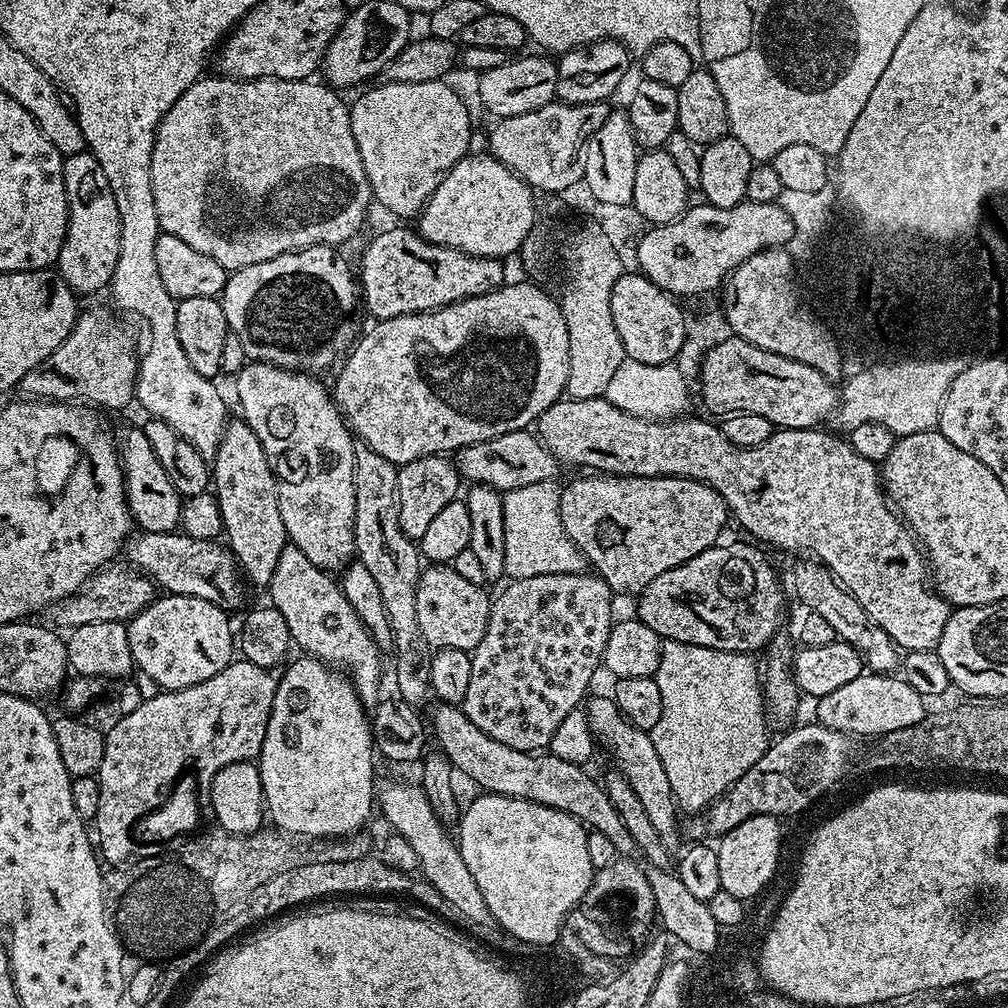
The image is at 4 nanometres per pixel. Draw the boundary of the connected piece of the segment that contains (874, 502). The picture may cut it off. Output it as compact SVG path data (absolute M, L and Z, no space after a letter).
M594 397L586 398L585 400L561 398L550 405L541 414L540 419L535 421L534 432L561 465L577 464L580 470L591 470L596 474L611 474L613 476L684 476L687 480L700 480L703 484L710 485L723 498L724 505L728 507L731 519L733 521L737 520L753 536L749 536L753 541L759 542L761 545L773 544L774 547L781 548L784 552L811 554L821 564L828 567L832 575L840 581L843 588L850 594L854 594L854 598L858 598L858 602L864 607L870 619L878 626L882 626L882 630L886 630L886 634L890 634L890 638L896 643L897 648L908 652L917 652L918 650L932 650L939 645L942 634L946 630L946 622L950 615L950 605L936 591L933 581L930 579L930 565L925 553L922 551L916 537L912 535L912 529L894 511L893 505L885 493L881 473L873 461L862 458L862 454L858 454L852 449L843 435L831 436L828 432L820 432L824 430L819 427L782 428L773 431L772 436L766 438L766 442L762 442L762 446L739 448L734 446L734 442L730 442L721 434L719 427L715 423L711 424L708 420L699 420L698 417L690 415L684 414L677 419L670 420L643 420L640 417L628 414L624 410L620 410L605 398Z

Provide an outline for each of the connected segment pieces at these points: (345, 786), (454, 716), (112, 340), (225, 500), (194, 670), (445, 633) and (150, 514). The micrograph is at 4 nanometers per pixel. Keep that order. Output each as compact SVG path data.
M300 654L297 657L279 673L266 738L258 757L266 812L281 833L296 838L348 838L359 833L368 815L374 812L370 716L347 675L315 656Z
M443 702L430 716L430 728L436 731L435 742L444 752L457 773L460 772L468 780L473 780L485 793L493 796L509 796L519 800L529 800L547 808L570 814L579 820L585 829L606 834L614 845L617 857L636 858L640 856L640 847L634 838L630 838L630 830L622 822L618 810L614 810L614 802L606 794L603 783L596 780L587 771L587 767L566 762L562 758L540 752L523 752L506 746L506 742L498 742L498 738L490 738L490 734L482 734L474 722L465 714L463 707Z
M88 308L77 315L66 342L44 364L34 366L30 374L23 376L18 388L28 398L83 402L101 409L124 408L133 403L136 394L137 367L138 356L132 353L132 340L120 329L119 322L104 308Z
M240 418L229 421L212 462L212 486L222 510L224 536L229 540L229 549L245 579L260 588L266 588L272 581L278 557L288 543L285 523L278 509L276 482L265 448L252 428Z
M161 595L127 621L133 665L150 674L165 692L177 692L214 678L234 659L234 624L228 621L228 616L225 609L206 602L206 598Z
M429 563L421 571L418 586L418 627L422 629L422 638L426 638L426 642L433 650L449 648L471 653L478 646L478 642L482 642L482 634L486 634L486 622L492 609L492 600L483 592L484 590L481 585L469 582L467 578L461 578L451 563Z
M136 426L124 437L119 437L118 451L124 470L124 494L135 525L145 532L177 531L182 497L174 482L170 482L166 470L162 470L162 462L158 462L158 454L154 454L154 446L150 446L150 438L146 438L143 427Z

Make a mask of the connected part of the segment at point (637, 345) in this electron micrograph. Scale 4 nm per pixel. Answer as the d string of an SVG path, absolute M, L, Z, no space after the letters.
M622 272L610 294L610 313L626 357L654 364L675 361L682 348L686 319L686 312L675 303L679 304L669 293L650 282L650 278L643 272Z

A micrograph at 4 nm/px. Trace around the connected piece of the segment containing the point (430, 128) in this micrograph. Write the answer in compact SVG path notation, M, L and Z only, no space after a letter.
M435 80L434 82L406 82L405 84L394 84L391 82L380 82L377 88L372 88L369 92L364 92L356 101L351 101L350 126L354 130L354 142L358 142L358 154L362 154L362 166L366 170L366 178L372 187L372 195L377 205L381 204L388 212L393 212L396 216L415 217L424 203L432 197L434 190L442 182L442 178L453 166L460 161L463 156L469 155L470 148L468 143L472 140L472 120L468 117L468 108L464 105L464 100L448 85L444 80Z

